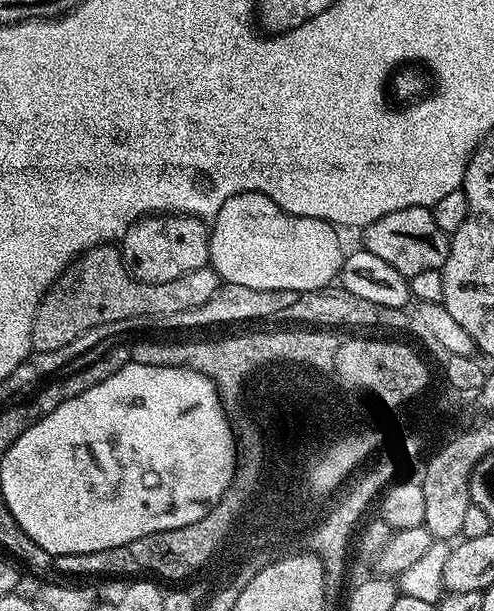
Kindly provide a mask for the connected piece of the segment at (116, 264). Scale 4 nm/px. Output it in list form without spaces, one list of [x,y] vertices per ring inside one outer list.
[[[114,243],[96,244],[71,261],[43,295],[33,318],[31,346],[34,351],[55,350],[83,331],[121,319],[145,314],[174,314],[203,305],[217,294],[221,281],[214,268],[198,268],[173,282],[150,284],[135,280],[123,265],[123,253]]]

